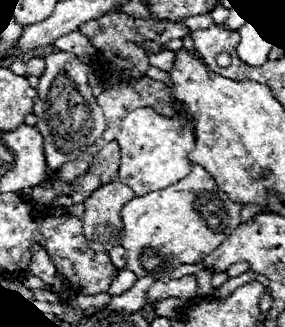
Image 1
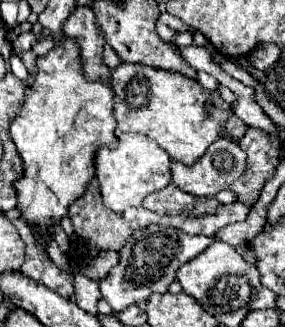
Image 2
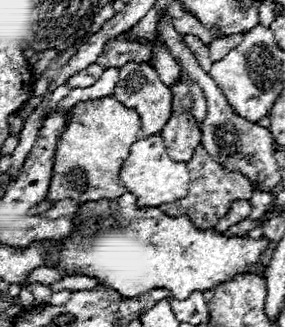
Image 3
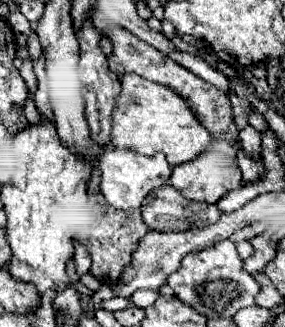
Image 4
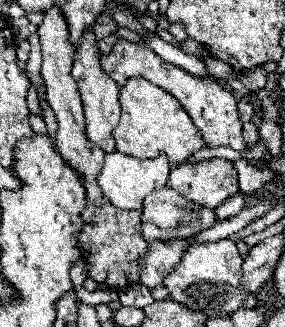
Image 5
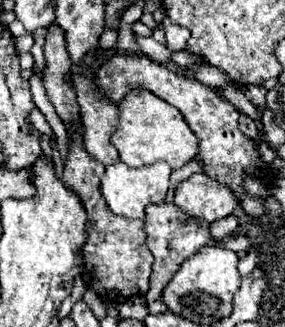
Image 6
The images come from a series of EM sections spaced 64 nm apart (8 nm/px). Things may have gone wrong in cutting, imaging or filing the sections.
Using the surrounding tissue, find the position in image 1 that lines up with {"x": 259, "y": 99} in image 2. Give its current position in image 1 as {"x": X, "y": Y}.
{"x": 130, "y": 298}

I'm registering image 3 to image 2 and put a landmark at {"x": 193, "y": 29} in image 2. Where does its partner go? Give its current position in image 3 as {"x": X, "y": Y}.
{"x": 3, "y": 128}

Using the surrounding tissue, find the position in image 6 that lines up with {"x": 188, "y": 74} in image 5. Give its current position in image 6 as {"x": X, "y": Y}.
{"x": 190, "y": 83}

